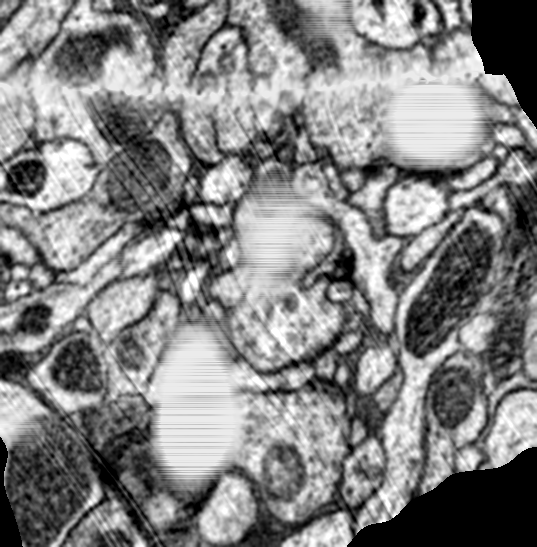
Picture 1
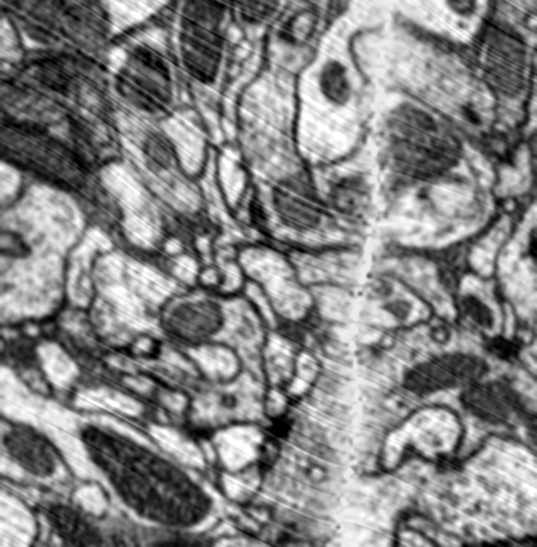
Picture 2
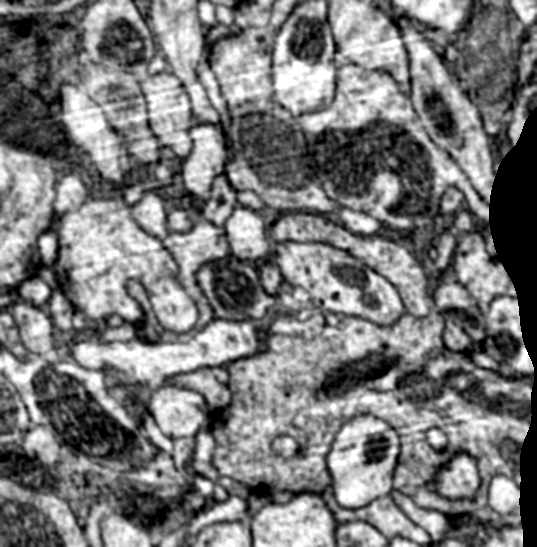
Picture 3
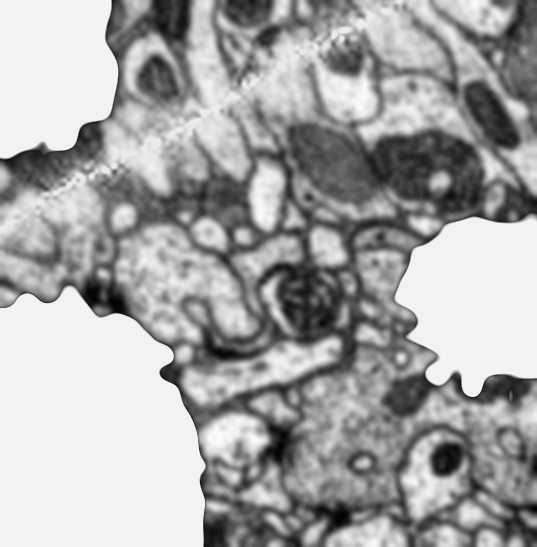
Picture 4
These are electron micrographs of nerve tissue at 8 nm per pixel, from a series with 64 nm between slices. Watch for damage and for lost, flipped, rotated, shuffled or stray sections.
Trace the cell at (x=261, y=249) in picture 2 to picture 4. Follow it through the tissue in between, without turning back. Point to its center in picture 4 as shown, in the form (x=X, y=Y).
(x=326, y=248)

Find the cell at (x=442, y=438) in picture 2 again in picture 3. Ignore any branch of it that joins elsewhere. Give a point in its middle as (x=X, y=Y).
(x=362, y=461)

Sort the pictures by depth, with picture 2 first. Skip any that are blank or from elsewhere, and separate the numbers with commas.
2, 1, 3, 4

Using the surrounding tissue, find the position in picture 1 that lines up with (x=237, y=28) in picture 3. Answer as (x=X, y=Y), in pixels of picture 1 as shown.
(x=33, y=254)

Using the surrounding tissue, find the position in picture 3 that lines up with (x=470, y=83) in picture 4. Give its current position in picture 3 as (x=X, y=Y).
(x=421, y=79)

